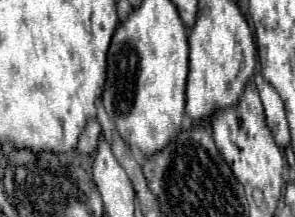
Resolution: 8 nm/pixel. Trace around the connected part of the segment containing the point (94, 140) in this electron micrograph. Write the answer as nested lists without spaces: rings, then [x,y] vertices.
[[[88,120],[80,140],[78,140],[78,152],[82,154],[94,154],[98,148],[98,136],[102,136],[102,126],[98,120]]]

